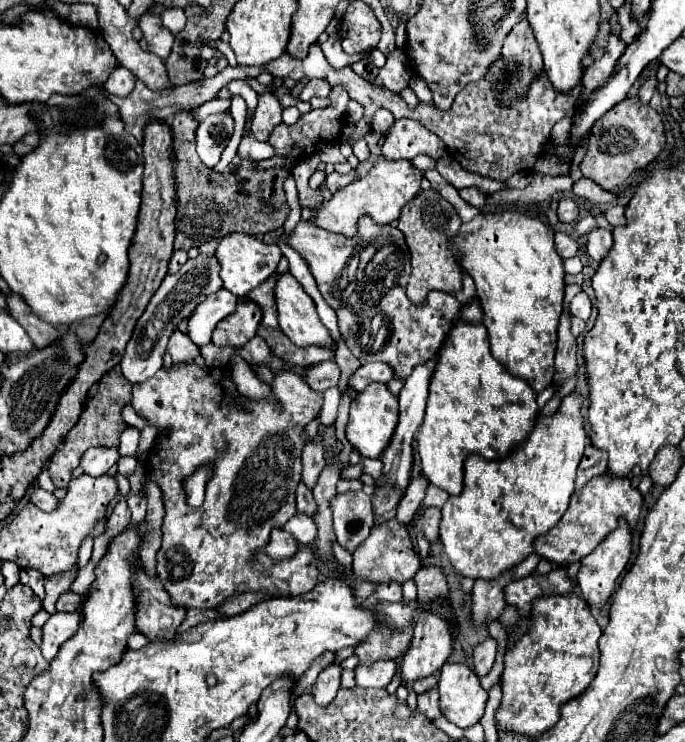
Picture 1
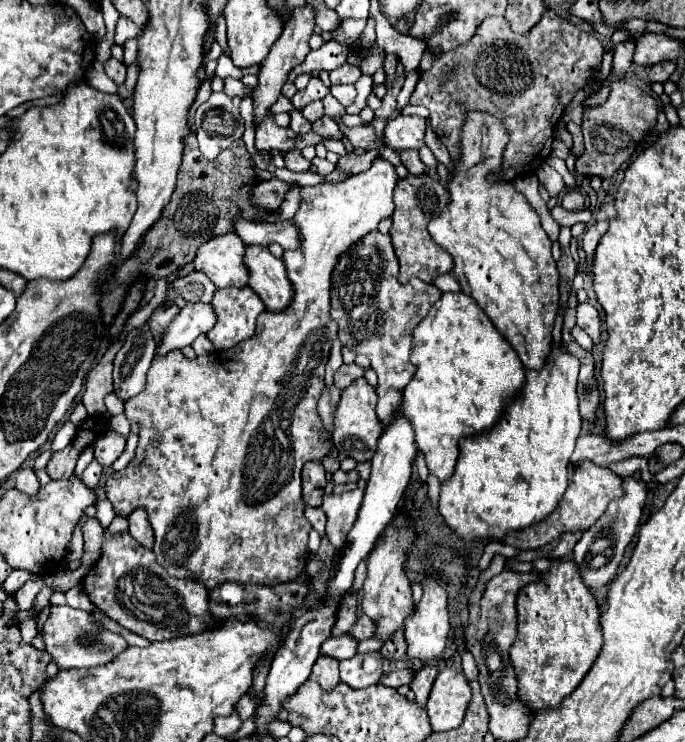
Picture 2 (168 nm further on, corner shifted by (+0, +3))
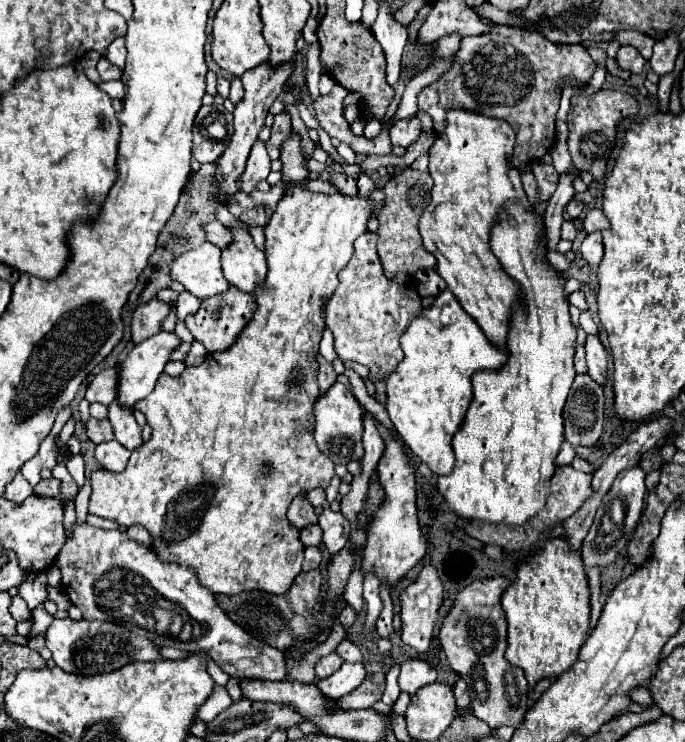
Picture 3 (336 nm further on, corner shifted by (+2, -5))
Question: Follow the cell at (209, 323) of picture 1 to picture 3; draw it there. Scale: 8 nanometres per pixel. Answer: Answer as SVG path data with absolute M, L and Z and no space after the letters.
M158 332L156 336L144 340L142 344L136 344L128 354L126 358L120 362L120 386L118 386L118 404L130 412L134 412L134 404L142 398L146 398L154 386L156 386L156 380L158 376L162 374L164 370L164 364L168 362L168 356L170 352L180 344L178 336L174 332Z

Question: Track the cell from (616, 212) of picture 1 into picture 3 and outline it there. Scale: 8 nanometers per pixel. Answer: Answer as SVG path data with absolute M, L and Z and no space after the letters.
M590 210L584 218L584 230L590 232L598 232L598 230L606 230L608 228L608 218L602 216L602 210Z

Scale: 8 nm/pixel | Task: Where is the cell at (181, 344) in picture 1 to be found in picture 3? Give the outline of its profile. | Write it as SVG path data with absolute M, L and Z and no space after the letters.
M152 298L146 304L136 306L132 312L132 342L140 344L142 340L160 332L160 322L168 314L168 304Z

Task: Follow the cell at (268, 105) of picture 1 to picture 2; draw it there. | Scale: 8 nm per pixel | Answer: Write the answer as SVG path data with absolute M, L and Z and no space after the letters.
M268 112L262 122L258 122L256 126L256 148L260 150L272 150L272 148L278 148L282 152L288 152L294 148L294 130L288 130L288 128L280 128L276 122L274 122L274 114Z

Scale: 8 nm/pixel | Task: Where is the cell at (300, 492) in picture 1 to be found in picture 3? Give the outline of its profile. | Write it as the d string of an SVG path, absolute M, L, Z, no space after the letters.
M318 524L306 526L304 530L300 530L300 540L304 546L318 546L322 542L322 534L323 532L320 532Z

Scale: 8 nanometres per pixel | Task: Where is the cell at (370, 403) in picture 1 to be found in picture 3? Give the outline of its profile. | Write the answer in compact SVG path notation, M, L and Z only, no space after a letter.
M334 384L326 394L318 396L314 402L314 440L318 450L326 454L334 464L348 464L350 460L360 460L362 456L362 414L360 404L352 396L350 388L344 384Z

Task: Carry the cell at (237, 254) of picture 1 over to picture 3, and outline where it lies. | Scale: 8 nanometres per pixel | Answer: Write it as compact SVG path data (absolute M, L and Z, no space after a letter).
M204 242L202 246L180 254L170 264L170 278L180 282L196 298L210 298L228 288L220 268L220 248Z

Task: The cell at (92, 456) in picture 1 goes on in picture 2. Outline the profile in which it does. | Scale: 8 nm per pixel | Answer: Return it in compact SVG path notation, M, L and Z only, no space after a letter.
M108 430L108 432L104 432L104 436L100 436L96 440L94 458L102 466L112 466L114 460L124 452L124 446L126 446L126 438L116 434L114 430Z

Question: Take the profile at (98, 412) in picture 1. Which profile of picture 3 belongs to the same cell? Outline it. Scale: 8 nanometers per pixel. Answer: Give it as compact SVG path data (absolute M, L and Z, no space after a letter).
M54 478L52 480L40 480L40 484L34 488L34 494L36 496L44 496L44 498L54 498L56 492L60 492L58 486L60 484Z

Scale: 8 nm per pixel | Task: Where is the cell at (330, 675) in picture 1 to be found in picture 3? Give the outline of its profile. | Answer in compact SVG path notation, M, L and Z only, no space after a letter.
M336 652L324 656L318 660L316 664L316 676L324 678L324 676L332 676L332 672L336 672L340 666L344 664L344 660L340 660L340 656Z

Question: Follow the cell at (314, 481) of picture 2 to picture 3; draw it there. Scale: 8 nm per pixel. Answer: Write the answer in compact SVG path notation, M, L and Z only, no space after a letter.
M304 494L298 496L298 498L292 502L292 506L290 506L290 510L288 510L288 520L290 520L290 524L292 524L294 528L298 528L298 530L302 530L302 528L312 526L312 524L318 522L318 516L314 514L314 508L308 504L308 500L304 498Z

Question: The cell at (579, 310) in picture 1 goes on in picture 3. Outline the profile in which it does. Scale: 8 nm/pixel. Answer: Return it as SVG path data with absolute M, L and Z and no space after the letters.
M588 336L586 338L586 362L588 362L588 376L596 380L596 384L604 386L606 384L606 364L608 356L604 346L600 344L598 336Z

